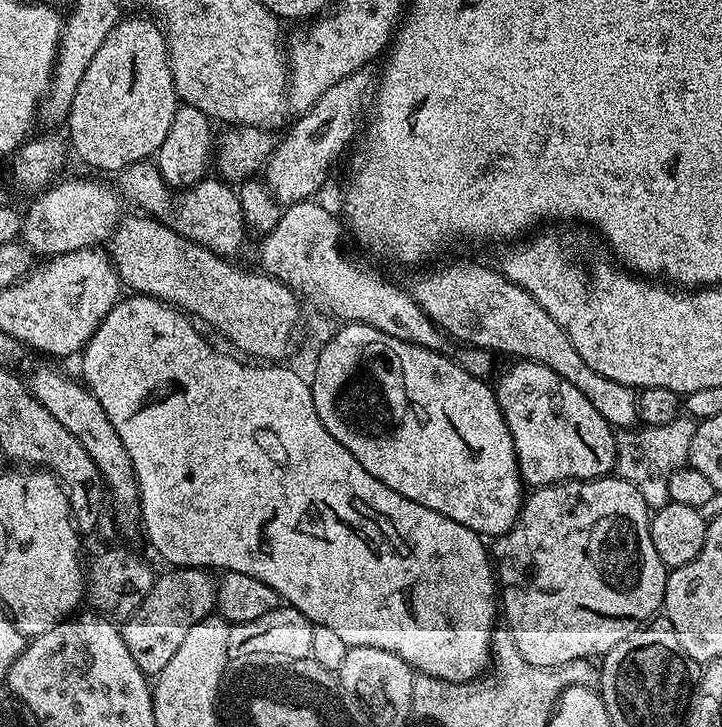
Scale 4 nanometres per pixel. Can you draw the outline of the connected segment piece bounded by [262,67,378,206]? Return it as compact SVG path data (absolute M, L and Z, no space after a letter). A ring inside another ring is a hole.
M366 67L354 70L354 74L346 74L342 82L330 86L330 90L314 102L312 109L297 119L300 121L284 137L281 135L277 139L276 148L262 169L262 179L281 205L297 204L317 195L316 191L328 176L332 159L343 150L344 144L355 138L356 119L365 115L364 104L373 103L378 76L372 71L371 67Z

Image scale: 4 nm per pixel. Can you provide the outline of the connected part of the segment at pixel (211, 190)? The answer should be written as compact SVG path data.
M151 159L140 160L123 168L115 177L114 184L121 197L137 204L141 213L167 222L178 234L187 240L201 244L206 250L225 258L235 257L235 252L244 244L246 225L242 218L242 206L239 195L231 183L223 179L205 178L198 183L185 187L175 200L173 189L162 178L160 169Z

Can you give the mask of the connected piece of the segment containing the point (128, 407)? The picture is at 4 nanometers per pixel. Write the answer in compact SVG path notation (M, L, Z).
M132 294L129 297L129 300L127 298L117 300L116 305L106 314L106 318L102 318L98 330L94 330L90 342L84 347L84 351L79 357L79 360L81 359L81 374L79 373L79 375L82 377L88 391L94 394L94 398L98 398L102 410L106 410L106 418L110 418L110 426L114 426L114 430L118 430L118 438L122 438L122 446L126 446L126 454L130 454L130 462L134 466L134 474L140 491L140 515L138 520L141 525L144 523L144 532L148 535L148 540L152 543L153 550L168 563L165 565L178 568L202 568L205 570L217 570L216 568L220 568L219 571L221 573L250 574L250 578L258 578L258 582L266 582L266 586L270 586L270 590L278 593L281 601L287 607L297 608L314 626L327 626L329 630L335 630L342 637L342 642L346 642L349 648L378 646L378 650L390 650L390 654L398 654L398 658L405 660L417 673L433 676L439 680L448 680L452 684L464 684L468 680L483 677L494 656L494 622L492 622L492 619L495 616L497 619L498 616L498 581L494 575L494 565L490 559L489 549L479 534L458 522L454 522L454 518L446 518L446 514L438 514L438 510L430 510L430 506L422 506L418 502L410 502L410 498L402 498L402 494L398 494L398 490L390 490L390 486L378 482L378 478L374 478L374 474L370 474L370 470L366 470L366 466L362 466L362 462L358 462L358 458L354 458L354 454L350 454L350 450L346 450L346 446L342 446L342 442L338 442L338 438L334 438L334 434L330 434L330 430L326 430L326 426L322 426L322 418L318 418L318 414L314 410L312 385L305 377L303 380L294 369L280 368L284 366L276 362L245 362L235 355L232 355L233 357L227 356L226 353L212 348L211 342L199 332L201 329L179 308L174 308L171 304L166 304L162 300L156 300L153 296Z

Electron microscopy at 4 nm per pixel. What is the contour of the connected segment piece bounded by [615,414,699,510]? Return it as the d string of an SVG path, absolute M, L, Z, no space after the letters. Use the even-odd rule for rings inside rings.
M682 414L667 426L642 426L621 429L616 435L617 476L630 482L643 496L649 509L655 510L668 504L669 478L674 469L687 463L689 446L697 432L699 421L695 416Z

